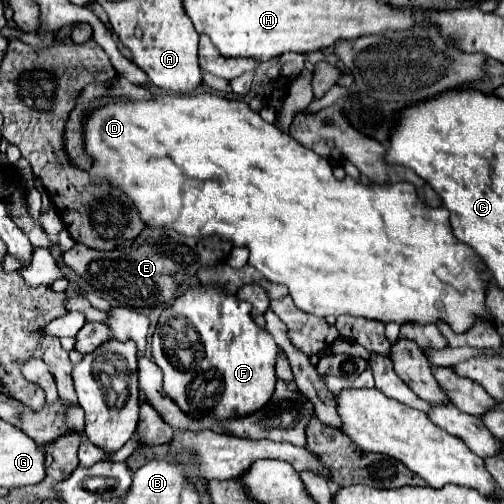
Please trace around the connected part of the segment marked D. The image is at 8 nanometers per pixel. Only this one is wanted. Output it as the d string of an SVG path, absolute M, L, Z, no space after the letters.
M153 94L151 100L129 100L129 98L117 98L103 106L91 108L83 116L83 142L85 152L91 156L93 164L89 168L91 178L105 180L113 188L119 188L131 202L135 204L141 222L145 228L153 230L175 230L187 238L209 238L219 236L227 242L231 242L235 248L247 248L249 250L249 266L257 268L269 282L283 284L289 290L289 296L293 298L295 306L303 312L315 314L319 318L337 318L341 314L351 316L363 316L363 318L375 318L381 322L417 322L427 324L435 320L445 320L453 330L465 332L475 316L481 316L485 320L493 320L491 314L485 310L485 282L489 278L485 266L481 260L471 252L471 248L463 246L451 232L449 224L449 212L441 208L427 208L417 198L413 184L399 182L389 186L363 186L355 182L353 178L345 176L345 180L335 180L331 172L331 164L323 160L319 154L311 152L297 140L293 140L289 134L277 130L275 124L265 122L257 112L253 112L243 100L227 100L223 96L215 94Z

